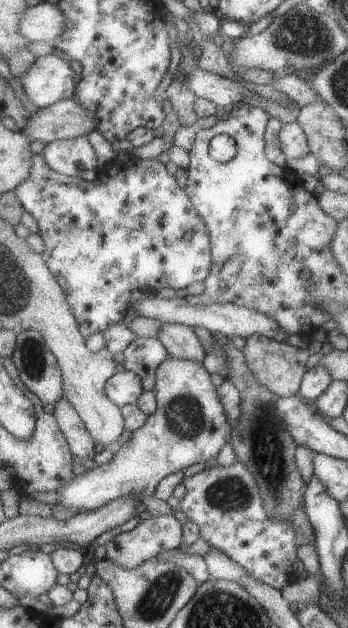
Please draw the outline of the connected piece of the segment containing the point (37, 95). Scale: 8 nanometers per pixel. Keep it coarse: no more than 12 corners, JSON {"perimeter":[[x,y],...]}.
{"perimeter":[[39,56],[19,81],[37,109],[73,98],[69,58]]}

